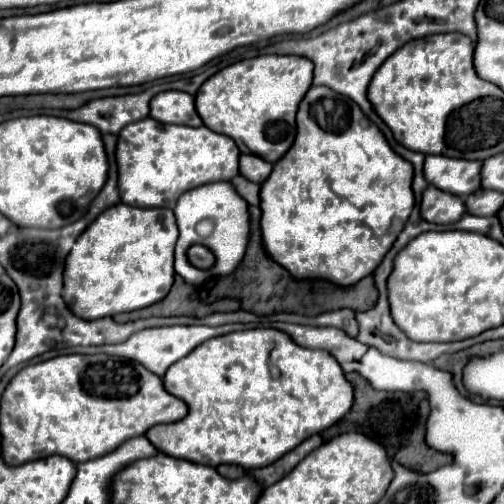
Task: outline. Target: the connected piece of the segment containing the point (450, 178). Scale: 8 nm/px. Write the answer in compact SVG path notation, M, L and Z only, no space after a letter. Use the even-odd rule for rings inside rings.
M427 156L425 158L425 178L431 186L457 196L469 196L481 188L479 184L479 160L447 158L447 156Z

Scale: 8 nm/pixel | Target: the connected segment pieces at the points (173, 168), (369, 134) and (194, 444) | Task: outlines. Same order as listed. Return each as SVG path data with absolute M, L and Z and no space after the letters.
M153 118L127 124L117 140L117 184L123 204L141 208L175 208L177 198L207 182L223 182L239 174L239 148L223 134L211 132L207 126L175 126L161 124Z
M311 86L299 104L297 136L295 136L293 146L285 152L285 156L281 160L275 162L271 176L261 184L259 198L261 198L261 242L263 242L263 250L271 260L275 260L285 270L289 270L295 280L327 280L327 282L337 284L337 286L351 286L351 284L359 282L361 278L369 276L381 264L385 252L393 246L399 232L403 230L403 226L405 226L405 222L413 210L413 204L415 204L411 182L413 182L413 166L405 158L401 158L399 154L395 154L391 150L391 146L387 144L387 140L383 138L379 128L373 122L365 120L361 108L351 98L337 94L327 86Z
M257 328L257 330L243 330L243 332L233 332L233 334L225 334L225 336L217 336L207 340L205 344L201 344L199 348L195 348L195 352L191 352L189 356L185 356L183 360L177 360L163 376L163 386L169 394L181 398L187 406L189 406L189 414L173 424L157 424L155 428L149 428L145 432L147 440L159 450L159 452L167 452L167 456L183 456L183 460L191 460L195 464L207 464L207 466L219 466L219 464L237 464L243 466L247 470L251 468L263 468L273 464L275 460L279 460L283 454L287 454L289 450L293 450L295 446L299 446L303 440L307 440L309 436L327 430L329 426L333 426L335 422L339 422L351 408L353 404L353 386L345 380L343 370L339 366L339 362L323 350L309 350L309 348L301 348L295 346L293 340L289 340L289 336L285 332L273 330L273 328Z

